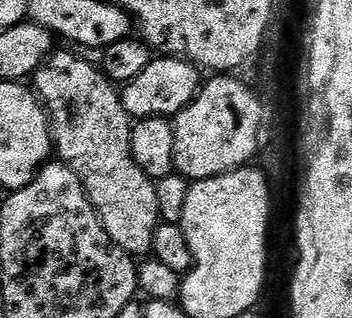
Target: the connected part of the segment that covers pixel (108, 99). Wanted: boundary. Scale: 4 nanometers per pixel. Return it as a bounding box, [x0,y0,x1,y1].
[33,52,161,259]

